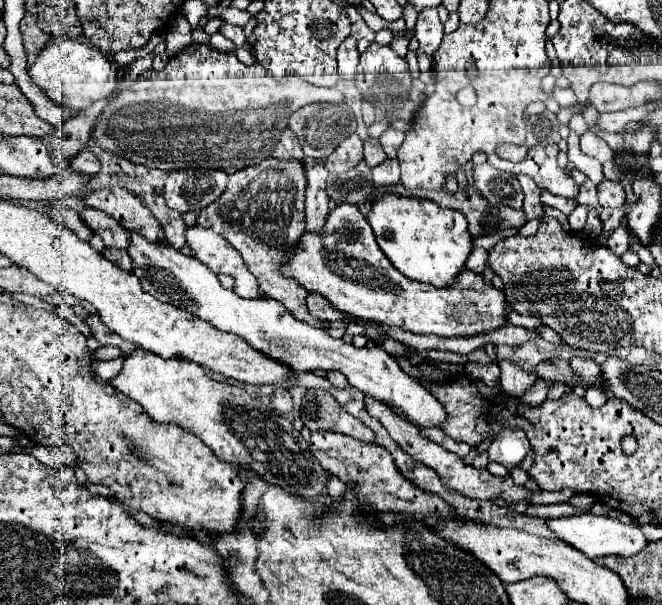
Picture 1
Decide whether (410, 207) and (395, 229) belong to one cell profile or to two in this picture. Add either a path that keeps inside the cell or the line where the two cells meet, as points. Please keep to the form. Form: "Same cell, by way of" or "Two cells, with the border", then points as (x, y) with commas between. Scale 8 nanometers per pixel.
Same cell, by way of (412, 216), (397, 221)

